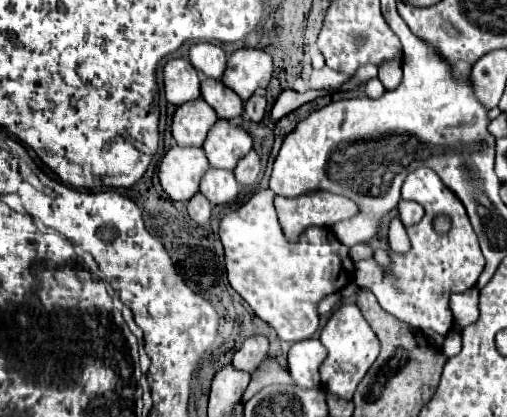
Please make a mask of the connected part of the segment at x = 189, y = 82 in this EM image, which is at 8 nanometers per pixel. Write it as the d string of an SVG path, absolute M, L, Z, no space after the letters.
M171 59L163 69L163 83L167 101L183 105L201 97L201 81L189 59Z

